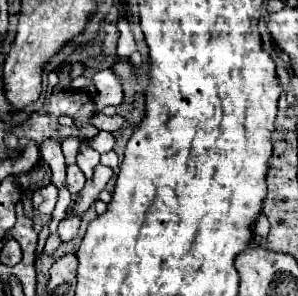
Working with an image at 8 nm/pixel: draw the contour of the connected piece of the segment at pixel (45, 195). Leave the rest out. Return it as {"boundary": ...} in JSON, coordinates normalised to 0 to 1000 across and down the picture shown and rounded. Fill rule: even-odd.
{"boundary":[[[161,622],[161,628],[148,628],[148,635],[134,635],[134,642],[114,649],[107,682],[114,682],[114,703],[134,723],[174,730],[181,696],[188,696],[188,669],[195,669],[195,635],[181,622]]]}

